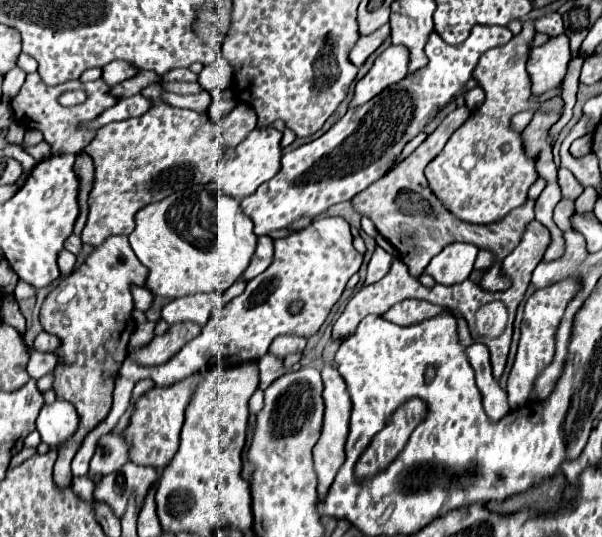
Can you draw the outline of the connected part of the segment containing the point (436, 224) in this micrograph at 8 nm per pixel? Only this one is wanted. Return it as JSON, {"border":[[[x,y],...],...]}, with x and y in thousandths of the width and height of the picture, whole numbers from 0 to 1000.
{"border":[[[774,197],[751,205],[728,231],[728,238],[671,302],[664,302],[654,317],[648,317],[641,328],[635,328],[628,339],[611,346],[601,361],[595,361],[585,372],[591,391],[601,395],[605,402],[618,406],[625,417],[625,428],[658,458],[668,488],[678,495],[683,512],[701,510],[704,499],[711,495],[711,488],[748,451],[777,451],[794,462],[807,462],[807,466],[821,469],[824,484],[837,484],[854,466],[854,458],[864,451],[874,417],[880,410],[887,410],[887,372],[877,369],[867,384],[854,387],[841,406],[831,406],[831,413],[817,413],[807,421],[777,417],[777,413],[767,413],[764,406],[757,406],[748,391],[741,391],[738,380],[714,354],[714,346],[704,331],[708,305],[724,287],[731,287],[731,279],[738,276],[738,268],[744,264],[751,246],[761,235],[767,235],[781,212],[782,207]]]}

